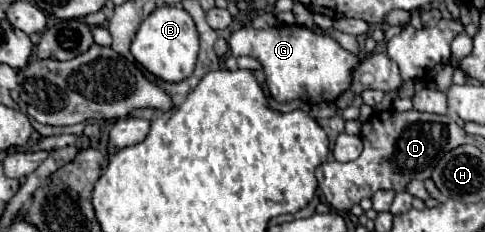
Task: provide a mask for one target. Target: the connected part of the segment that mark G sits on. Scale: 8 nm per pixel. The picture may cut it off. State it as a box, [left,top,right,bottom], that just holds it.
[229,24,359,104]

